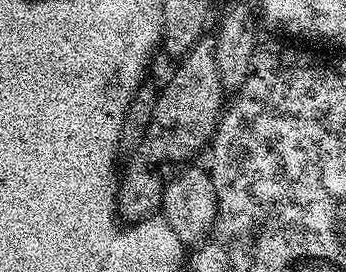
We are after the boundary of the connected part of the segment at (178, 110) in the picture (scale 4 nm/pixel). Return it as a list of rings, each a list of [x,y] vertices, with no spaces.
[[[200,37],[195,43],[195,47],[182,55],[179,67],[175,70],[175,75],[167,82],[164,90],[158,91],[155,107],[151,113],[151,123],[147,129],[147,137],[144,138],[140,146],[136,146],[131,158],[127,162],[128,170],[122,171],[119,178],[119,188],[117,191],[117,213],[120,219],[134,224],[141,218],[152,217],[163,205],[164,179],[159,179],[159,174],[155,169],[162,162],[186,163],[199,149],[206,147],[210,143],[211,137],[215,135],[215,125],[219,123],[219,115],[225,106],[225,91],[219,73],[217,72],[217,60],[215,59],[215,43],[210,37]]]

